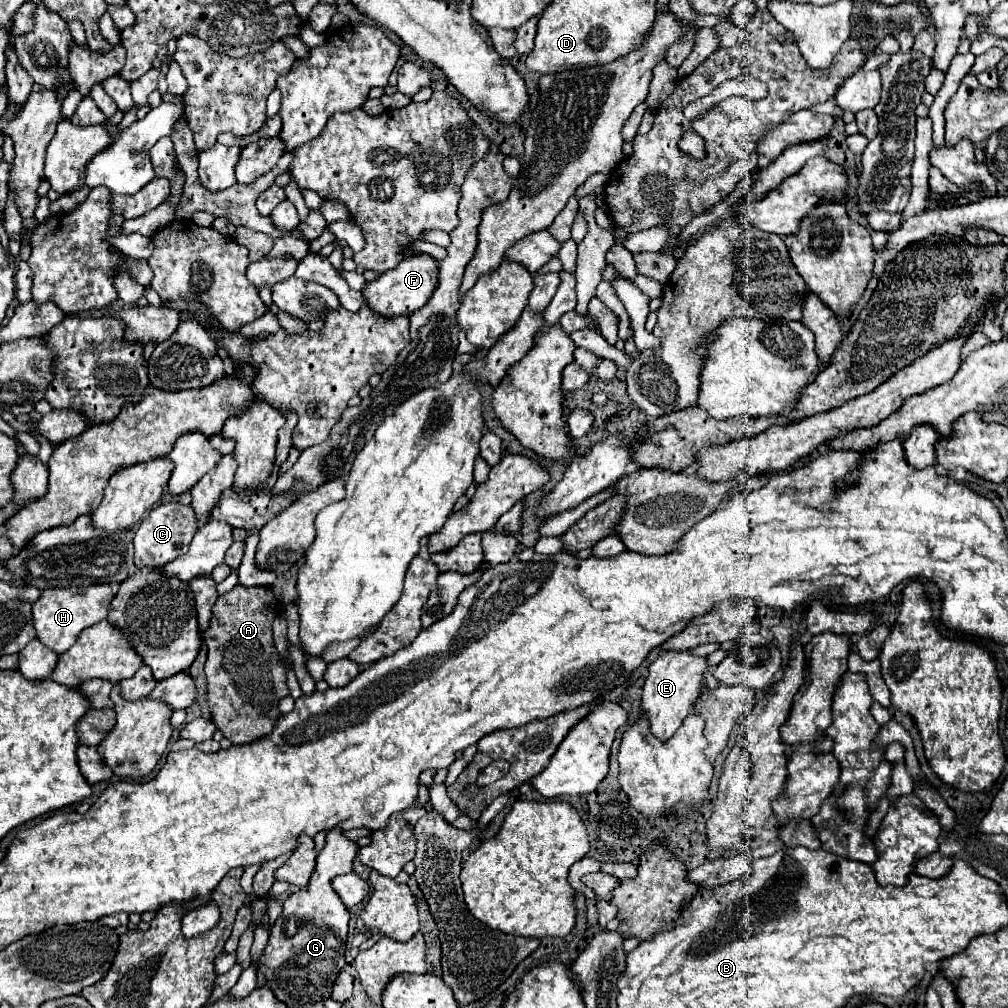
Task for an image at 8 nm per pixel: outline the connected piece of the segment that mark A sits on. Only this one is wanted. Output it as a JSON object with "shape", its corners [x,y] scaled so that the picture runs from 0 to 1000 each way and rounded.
{"shape":[[[232,581],[228,587],[216,591],[210,603],[208,623],[202,627],[202,637],[206,641],[206,655],[202,661],[206,675],[204,696],[210,708],[210,716],[230,738],[246,738],[264,728],[268,728],[278,704],[276,694],[286,690],[284,683],[284,667],[278,657],[278,649],[270,637],[270,613],[276,611],[278,599],[274,597],[268,583],[258,581]]]}

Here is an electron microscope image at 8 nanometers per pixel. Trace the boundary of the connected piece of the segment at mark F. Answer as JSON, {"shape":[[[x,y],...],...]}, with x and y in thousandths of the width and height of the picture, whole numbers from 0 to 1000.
{"shape":[[[417,252],[417,254],[407,254],[405,258],[399,258],[391,268],[377,272],[369,280],[363,280],[359,292],[363,302],[369,304],[369,308],[377,313],[385,313],[385,315],[405,313],[423,302],[433,282],[435,282],[435,260],[425,252]]]}

